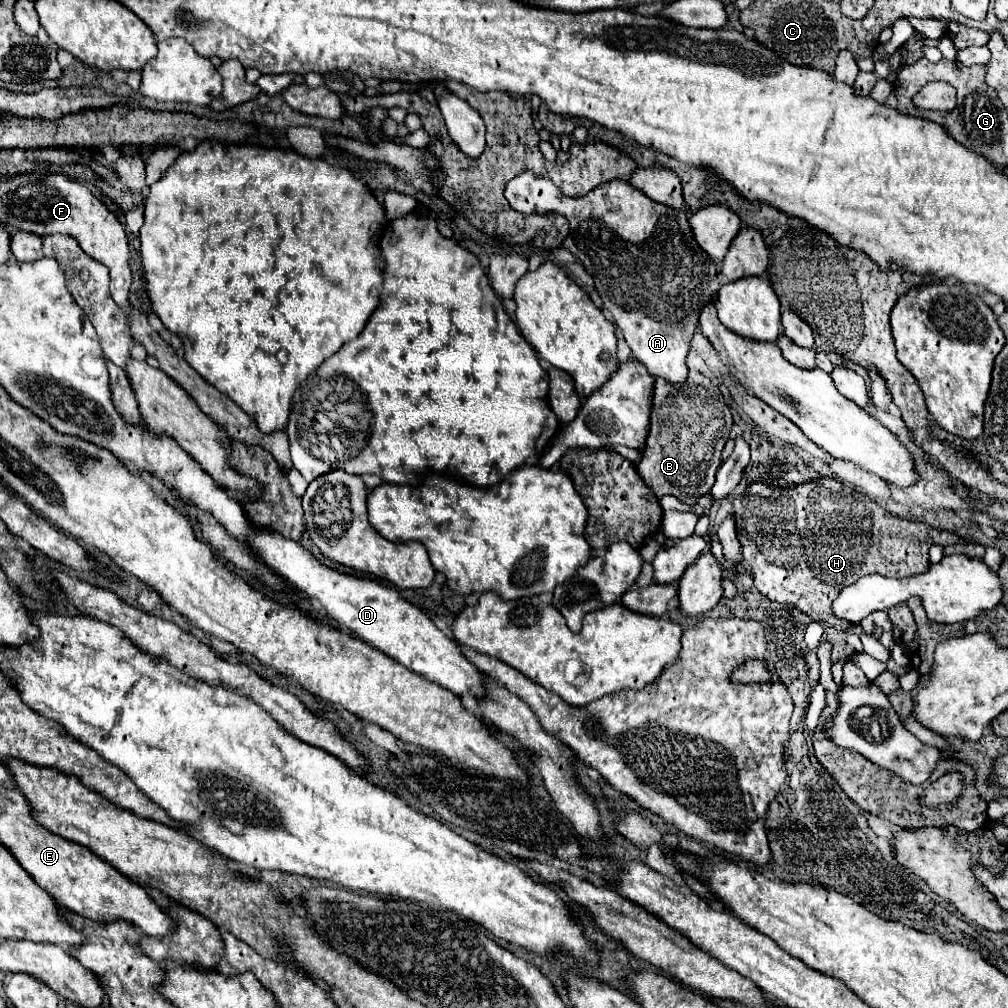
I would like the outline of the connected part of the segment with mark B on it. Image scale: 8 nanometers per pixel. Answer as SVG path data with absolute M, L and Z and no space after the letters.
M689 370L687 380L679 386L657 378L651 428L637 472L657 496L673 494L681 502L695 504L697 498L709 492L715 482L715 472L721 464L721 450L729 438L731 426L733 418L723 402L721 390L713 386L705 374Z

